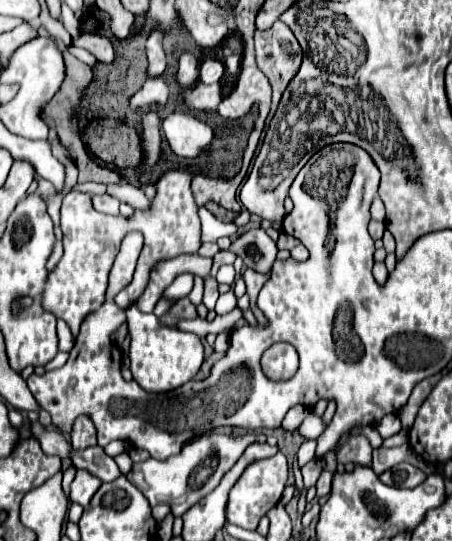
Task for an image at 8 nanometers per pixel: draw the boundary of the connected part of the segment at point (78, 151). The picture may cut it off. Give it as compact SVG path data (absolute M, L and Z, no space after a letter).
M63 54L63 60L65 60L65 80L63 80L63 86L61 90L55 94L55 98L51 98L51 102L47 102L47 106L43 106L43 120L47 122L49 128L55 128L57 130L57 136L61 140L61 144L69 150L71 158L75 160L75 164L79 166L79 176L81 176L81 182L103 182L103 184L109 184L109 182L123 182L119 178L117 172L111 172L99 164L95 164L91 160L91 156L87 154L87 148L81 140L81 130L79 126L75 124L75 110L79 108L79 98L81 98L81 92L89 86L91 78L93 78L93 72L91 72L91 66L79 62L75 56L71 54Z

